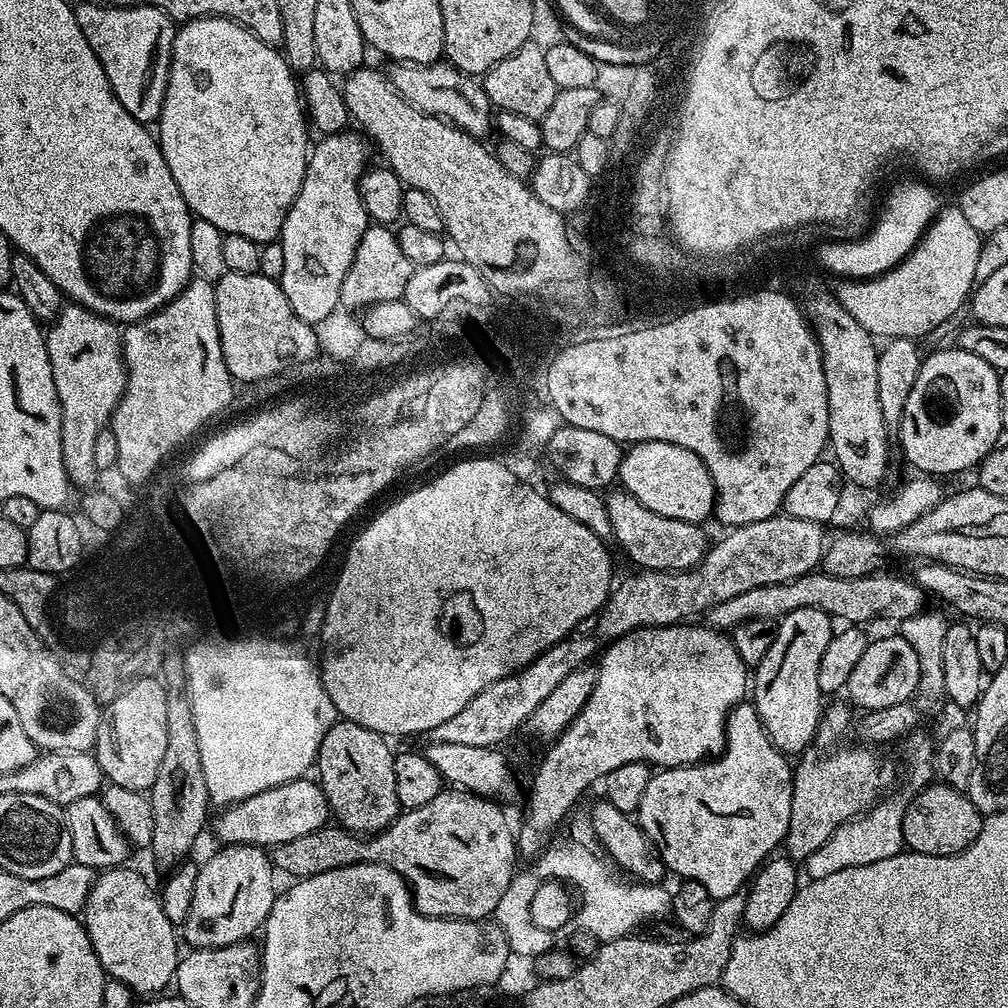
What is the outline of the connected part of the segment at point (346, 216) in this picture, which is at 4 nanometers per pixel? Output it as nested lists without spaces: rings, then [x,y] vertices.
[[[345,130],[317,141],[308,153],[308,165],[302,178],[302,186],[286,214],[286,222],[282,226],[278,241],[283,255],[280,288],[286,294],[286,302],[290,302],[294,314],[298,314],[298,318],[311,325],[316,325],[335,307],[341,305],[340,295],[346,270],[350,270],[350,262],[354,262],[358,242],[362,242],[362,234],[370,226],[364,197],[360,195],[360,178],[370,164],[369,141],[356,130]]]

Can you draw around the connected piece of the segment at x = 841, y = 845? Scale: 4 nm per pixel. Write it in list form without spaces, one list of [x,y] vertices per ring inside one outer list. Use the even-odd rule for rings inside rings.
[[[885,798],[863,816],[847,820],[816,852],[811,852],[806,861],[808,880],[827,878],[837,870],[846,870],[854,866],[870,866],[870,862],[882,862],[882,858],[894,858],[904,848],[902,834],[902,818],[904,817],[905,801]]]

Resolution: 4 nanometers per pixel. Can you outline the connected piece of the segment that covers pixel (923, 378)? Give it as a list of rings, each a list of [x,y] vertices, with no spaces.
[[[958,346],[932,352],[921,359],[913,390],[906,401],[904,416],[898,427],[900,448],[905,458],[917,468],[917,473],[945,478],[955,472],[964,472],[967,468],[975,469],[986,453],[997,447],[1001,439],[999,436],[1004,431],[1000,409],[1000,373],[990,366],[990,362],[982,362],[978,354]]]

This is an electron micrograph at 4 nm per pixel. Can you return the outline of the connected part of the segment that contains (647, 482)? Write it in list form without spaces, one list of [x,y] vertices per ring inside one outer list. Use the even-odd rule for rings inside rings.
[[[643,440],[641,444],[631,445],[620,463],[618,484],[623,491],[638,498],[646,510],[654,510],[654,514],[666,514],[666,518],[678,518],[682,522],[703,525],[704,519],[711,517],[716,507],[716,487],[710,478],[710,470],[706,470],[706,462],[702,462],[694,450],[686,450],[670,442]]]

